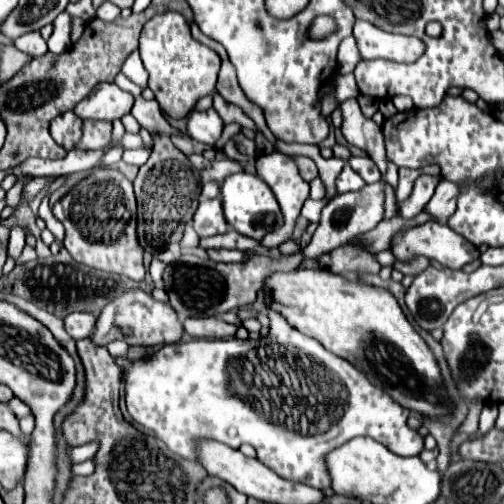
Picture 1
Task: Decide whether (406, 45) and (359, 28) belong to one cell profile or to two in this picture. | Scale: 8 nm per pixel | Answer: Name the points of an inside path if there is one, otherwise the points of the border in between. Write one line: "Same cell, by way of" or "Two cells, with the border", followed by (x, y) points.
Same cell, by way of (383, 41)

